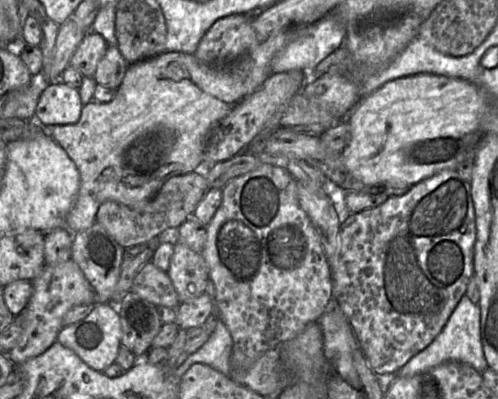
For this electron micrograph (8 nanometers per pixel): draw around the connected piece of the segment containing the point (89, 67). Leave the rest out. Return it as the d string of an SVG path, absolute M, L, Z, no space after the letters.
M88 31L71 56L69 66L81 73L83 77L93 77L107 47L108 43L101 35Z

